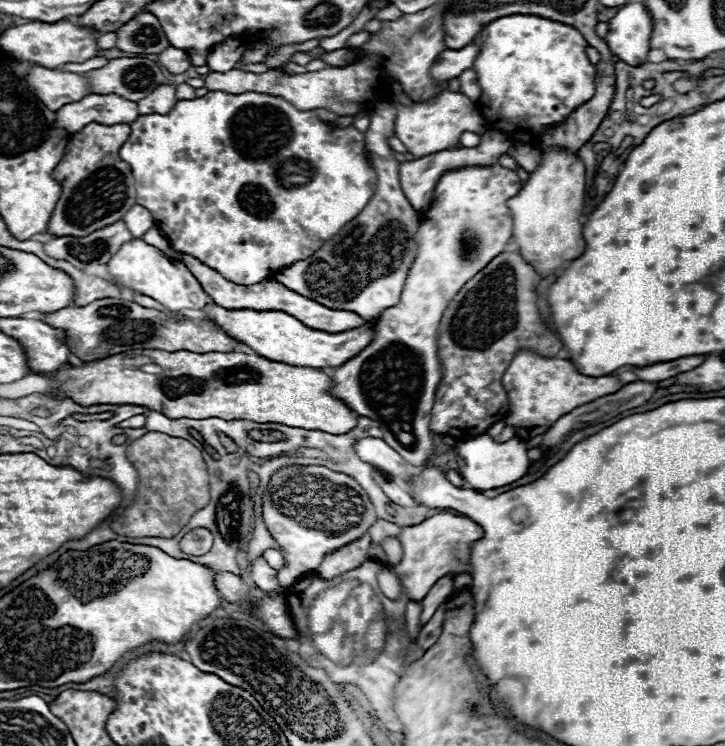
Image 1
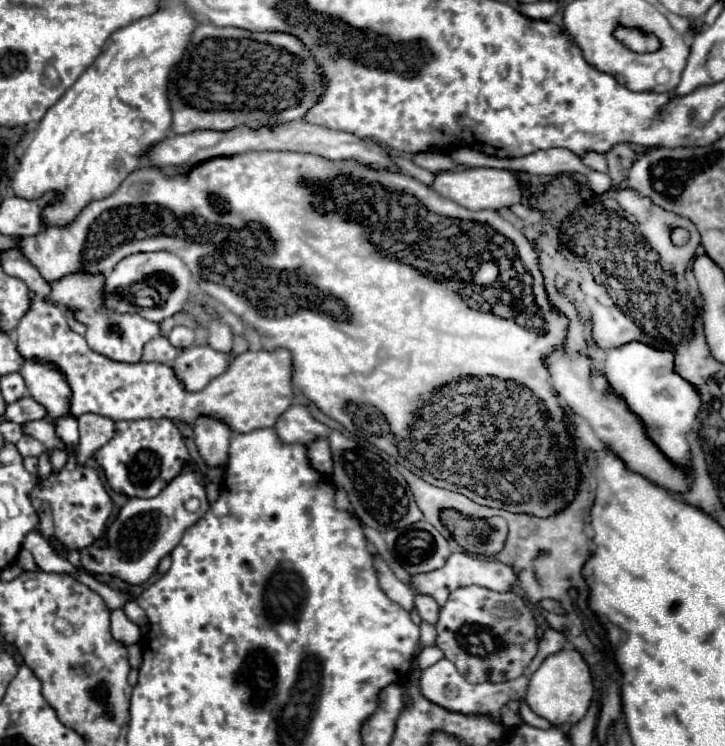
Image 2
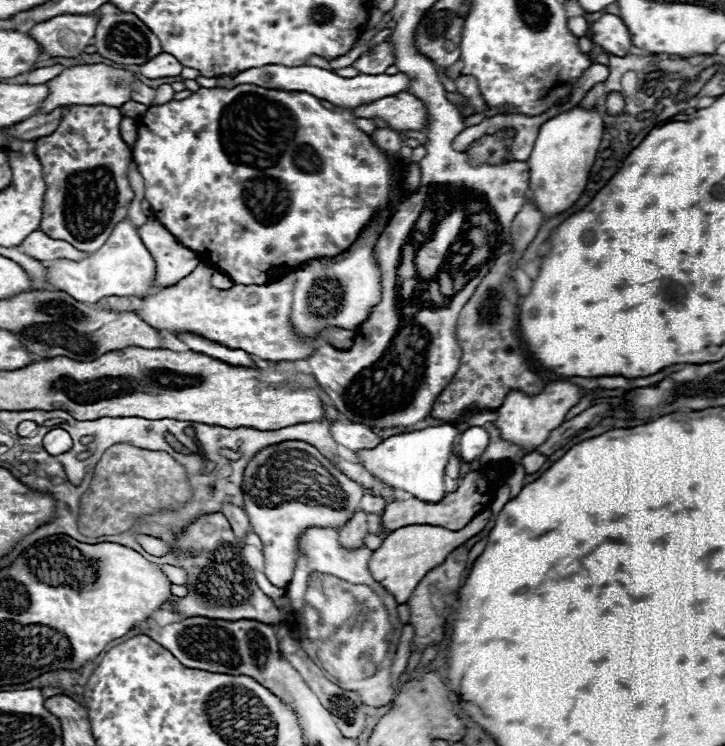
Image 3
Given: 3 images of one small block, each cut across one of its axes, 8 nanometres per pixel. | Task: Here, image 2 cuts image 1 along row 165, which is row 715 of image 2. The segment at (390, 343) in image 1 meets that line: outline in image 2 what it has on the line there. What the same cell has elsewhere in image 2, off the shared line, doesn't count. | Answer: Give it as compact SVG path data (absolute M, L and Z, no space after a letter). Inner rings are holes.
M446 658L436 662L434 666L426 668L420 676L420 692L424 698L428 698L430 702L452 710L452 712L464 712L464 714L492 714L496 720L500 720L500 706L504 706L508 700L522 700L526 696L526 686L528 686L528 678L520 676L516 680L510 682L500 682L500 684L470 684L466 682L456 666L452 662L448 662Z

